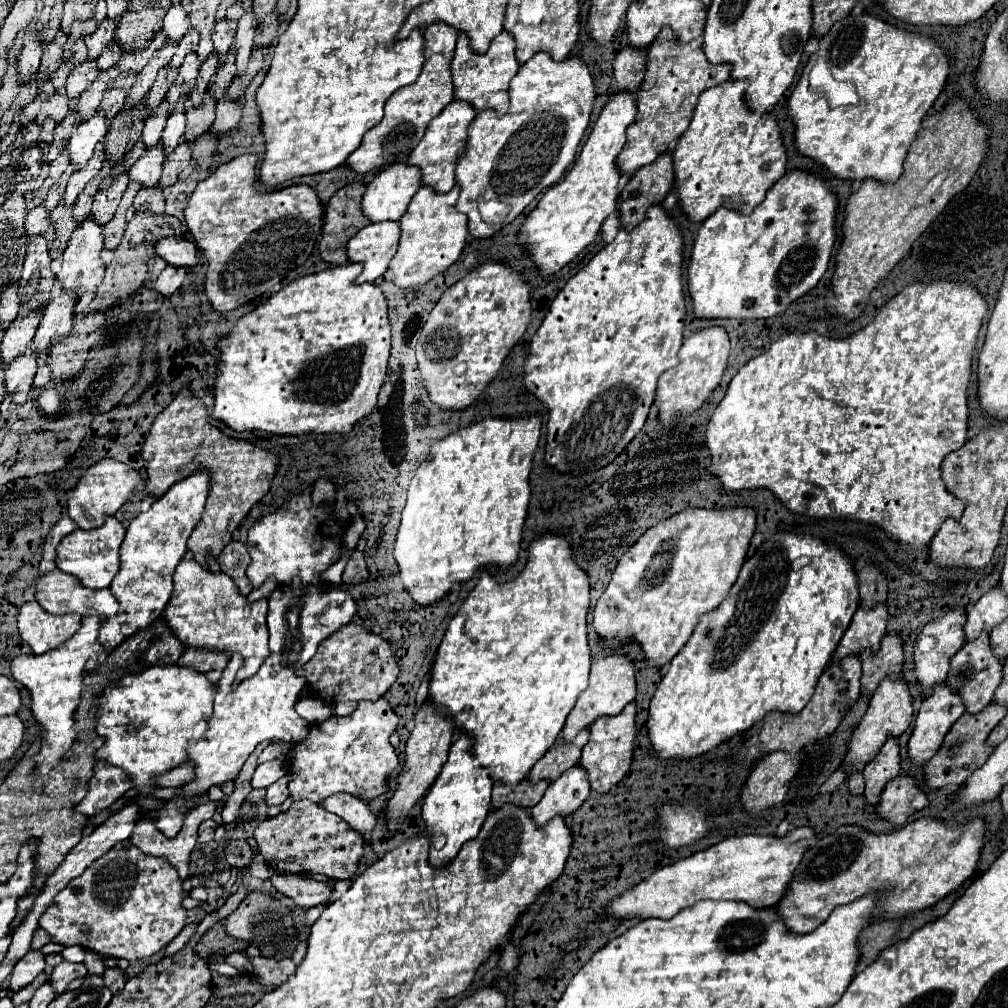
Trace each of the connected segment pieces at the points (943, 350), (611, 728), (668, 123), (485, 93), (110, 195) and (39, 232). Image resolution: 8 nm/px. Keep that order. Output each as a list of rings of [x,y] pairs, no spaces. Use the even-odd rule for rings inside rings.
[[[939,280],[931,284],[905,286],[901,294],[897,294],[877,312],[875,320],[867,324],[867,328],[859,330],[849,340],[831,340],[815,332],[783,334],[777,342],[773,342],[773,346],[765,354],[751,358],[733,376],[725,398],[713,412],[707,424],[707,448],[711,452],[709,474],[719,478],[721,488],[727,494],[741,492],[741,490],[757,490],[757,488],[769,490],[793,514],[803,514],[821,520],[865,522],[869,526],[885,530],[885,534],[905,550],[929,546],[935,532],[941,528],[943,520],[947,518],[959,520],[965,508],[965,502],[955,498],[945,488],[945,482],[941,480],[941,462],[949,452],[959,450],[967,442],[967,414],[969,414],[967,386],[971,380],[971,360],[973,360],[975,340],[985,314],[987,314],[987,302],[979,292],[975,292],[971,284]]]
[[[635,702],[627,704],[625,710],[617,716],[601,716],[593,726],[591,726],[591,736],[589,742],[583,748],[581,756],[581,768],[587,770],[589,774],[589,786],[597,794],[609,792],[613,786],[621,782],[621,778],[627,774],[631,766],[631,754],[633,754],[633,742],[635,742]]]
[[[663,28],[661,34],[653,40],[653,44],[649,46],[649,54],[647,54],[647,70],[645,70],[645,78],[641,82],[641,88],[637,92],[637,118],[635,122],[627,128],[627,144],[621,150],[621,154],[617,156],[617,168],[621,174],[631,174],[637,172],[641,166],[651,164],[657,160],[657,156],[665,154],[671,146],[671,142],[675,142],[689,126],[689,120],[693,116],[693,108],[697,104],[697,98],[703,90],[711,88],[711,86],[719,86],[723,82],[727,82],[731,76],[731,64],[711,64],[705,58],[705,52],[701,48],[693,48],[691,44],[679,44],[671,32],[671,28]]]
[[[503,30],[499,36],[495,36],[487,54],[475,54],[469,48],[469,38],[465,34],[459,34],[455,56],[451,60],[455,100],[469,102],[477,112],[491,108],[499,116],[503,116],[509,110],[509,82],[517,74],[517,70],[519,62],[515,60],[515,40],[513,36],[509,36],[509,32]]]
[[[127,172],[119,174],[113,184],[109,188],[103,188],[95,194],[95,200],[93,200],[93,206],[91,206],[91,214],[95,216],[95,220],[103,226],[111,220],[111,216],[115,214],[119,202],[121,202],[121,196],[125,192],[129,184],[129,178],[127,178]]]
[[[41,204],[27,214],[27,234],[31,238],[31,236],[47,236],[49,232],[53,232],[51,214],[45,208],[45,204]]]

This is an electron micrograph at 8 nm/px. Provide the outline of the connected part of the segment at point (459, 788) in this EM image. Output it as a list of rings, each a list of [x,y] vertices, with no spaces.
[[[459,736],[453,742],[449,750],[449,760],[445,762],[441,774],[437,776],[435,784],[423,800],[421,818],[425,822],[425,834],[431,836],[431,840],[441,834],[447,836],[445,848],[429,850],[429,864],[433,868],[443,868],[445,864],[449,864],[459,854],[461,846],[479,834],[487,814],[491,812],[493,782],[497,780],[493,780],[491,772],[485,766],[481,766],[481,760],[465,748],[465,742],[465,736]]]

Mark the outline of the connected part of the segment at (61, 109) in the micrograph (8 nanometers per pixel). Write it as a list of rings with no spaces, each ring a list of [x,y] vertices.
[[[61,88],[41,104],[41,114],[39,116],[61,122],[67,116],[67,112],[69,112],[69,98],[67,98],[65,88]]]

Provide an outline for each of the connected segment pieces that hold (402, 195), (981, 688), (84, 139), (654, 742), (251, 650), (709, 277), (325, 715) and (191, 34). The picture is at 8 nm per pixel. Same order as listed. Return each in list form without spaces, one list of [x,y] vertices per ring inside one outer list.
[[[405,162],[383,168],[367,186],[361,202],[363,214],[371,222],[399,220],[415,192],[421,188],[421,172]]]
[[[983,632],[977,640],[965,644],[953,658],[951,658],[951,668],[947,674],[947,686],[953,688],[955,694],[961,696],[965,710],[969,714],[981,712],[993,698],[993,692],[997,684],[1001,682],[1003,676],[1003,664],[993,656],[991,644],[989,644],[989,634]]]
[[[95,112],[85,122],[75,126],[67,144],[71,152],[71,164],[75,164],[77,168],[85,166],[93,154],[95,144],[107,134],[107,130],[109,130],[109,120],[105,118],[105,114],[99,112]]]
[[[777,532],[773,534],[741,568],[737,582],[733,584],[729,596],[725,598],[725,602],[713,610],[701,616],[701,620],[695,626],[693,636],[689,638],[689,642],[685,644],[685,648],[679,652],[679,656],[675,656],[657,688],[657,692],[653,694],[651,706],[649,706],[649,720],[647,720],[647,736],[649,736],[649,746],[651,752],[657,758],[663,760],[689,760],[689,758],[697,758],[709,750],[713,750],[715,746],[719,746],[721,742],[749,730],[751,726],[755,726],[757,722],[761,722],[765,718],[765,714],[771,712],[783,712],[783,714],[797,714],[805,708],[805,704],[811,700],[813,690],[817,686],[819,676],[823,674],[823,670],[827,668],[835,648],[839,646],[841,636],[845,634],[855,610],[859,608],[859,588],[857,588],[857,576],[855,570],[851,566],[851,562],[847,560],[847,556],[831,546],[825,544],[817,538],[811,536],[797,536],[797,534],[789,534],[789,532]]]
[[[181,560],[173,574],[173,594],[163,610],[163,620],[185,648],[201,648],[209,652],[241,654],[243,668],[235,676],[235,684],[251,678],[265,658],[271,654],[267,646],[267,600],[247,604],[247,598],[237,592],[235,582],[227,574],[213,574],[201,568],[195,560]]]
[[[801,170],[785,174],[747,216],[729,208],[719,208],[701,224],[693,244],[693,258],[687,266],[687,290],[693,314],[701,320],[759,320],[785,312],[787,306],[807,294],[827,270],[835,244],[835,210],[837,198],[825,180]]]
[[[301,698],[295,706],[301,718],[305,718],[309,724],[317,724],[323,720],[329,720],[333,716],[331,706],[327,706],[325,700],[321,698]]]
[[[193,28],[183,36],[183,40],[179,40],[179,44],[183,44],[183,50],[189,54],[197,44],[199,44],[199,32],[195,32]]]

